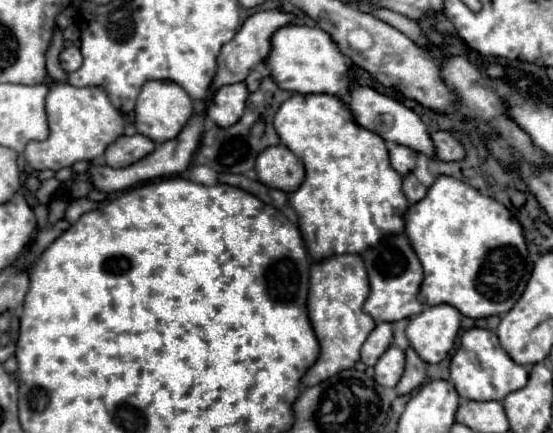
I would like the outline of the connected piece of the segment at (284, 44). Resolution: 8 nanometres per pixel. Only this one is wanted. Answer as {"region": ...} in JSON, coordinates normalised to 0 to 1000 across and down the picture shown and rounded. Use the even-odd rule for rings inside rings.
{"region":[[[514,58],[495,72],[488,90],[488,122],[477,136],[477,150],[488,159],[488,178],[495,192],[528,215],[597,215],[622,219],[637,182],[629,178],[633,136],[626,136],[611,104],[600,95],[593,76],[579,62],[553,58]]]}

